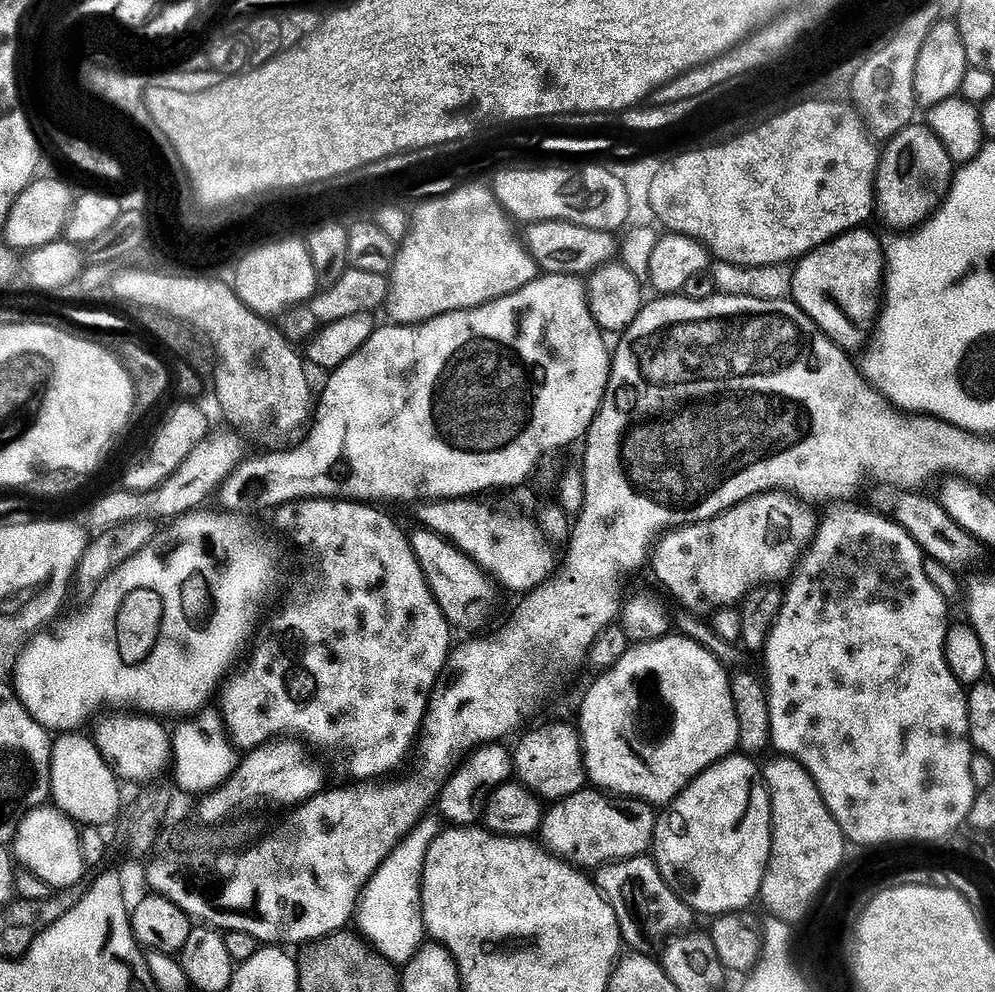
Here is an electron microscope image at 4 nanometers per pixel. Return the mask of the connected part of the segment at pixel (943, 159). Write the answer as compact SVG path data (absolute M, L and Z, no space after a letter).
M913 122L907 128L901 128L895 136L883 145L880 163L876 165L876 183L874 187L874 212L888 228L916 230L936 215L936 209L944 202L948 189L952 187L954 165L946 146L923 123Z

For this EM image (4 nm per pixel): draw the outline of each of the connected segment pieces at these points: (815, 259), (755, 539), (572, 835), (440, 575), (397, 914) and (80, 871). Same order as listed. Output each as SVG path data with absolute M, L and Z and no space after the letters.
M867 227L853 228L833 240L826 241L821 248L813 248L807 256L795 265L796 273L790 276L790 296L797 306L840 348L849 354L867 345L870 333L877 327L878 317L882 311L882 293L886 288L886 248Z
M781 491L763 492L760 496L752 496L749 500L743 500L741 504L734 506L730 510L726 510L721 516L715 516L713 520L707 520L701 524L689 524L687 528L678 528L661 535L658 543L655 545L654 551L651 553L650 568L656 571L656 576L664 583L665 590L684 607L683 611L688 614L704 614L702 612L711 614L719 612L721 608L730 608L739 605L744 597L748 596L756 588L783 585L797 571L802 557L807 553L812 541L816 538L816 530L818 527L817 517L812 517L807 512L807 510L809 511L807 507L804 507L805 509L799 509L792 503L794 503L793 497L787 493Z
M588 786L582 792L555 801L545 811L542 840L548 851L560 859L584 870L595 870L614 860L645 855L652 847L657 815L653 805L639 798L617 798Z
M425 528L418 530L410 536L412 552L448 624L456 630L482 625L488 618L488 610L496 600L493 579L479 564L475 563L473 558L443 536Z
M425 814L413 826L400 845L384 859L384 865L364 887L358 905L359 931L374 945L377 952L394 966L403 966L425 941L424 911L420 909L420 886L424 878L426 854L442 831L439 815Z
M55 806L36 808L24 815L16 831L14 856L21 869L32 872L52 890L72 888L86 875L77 825Z

